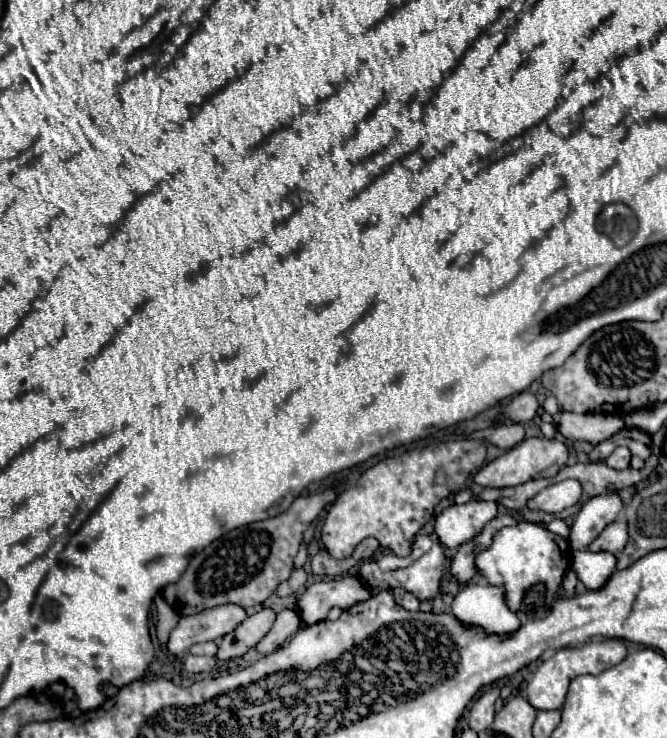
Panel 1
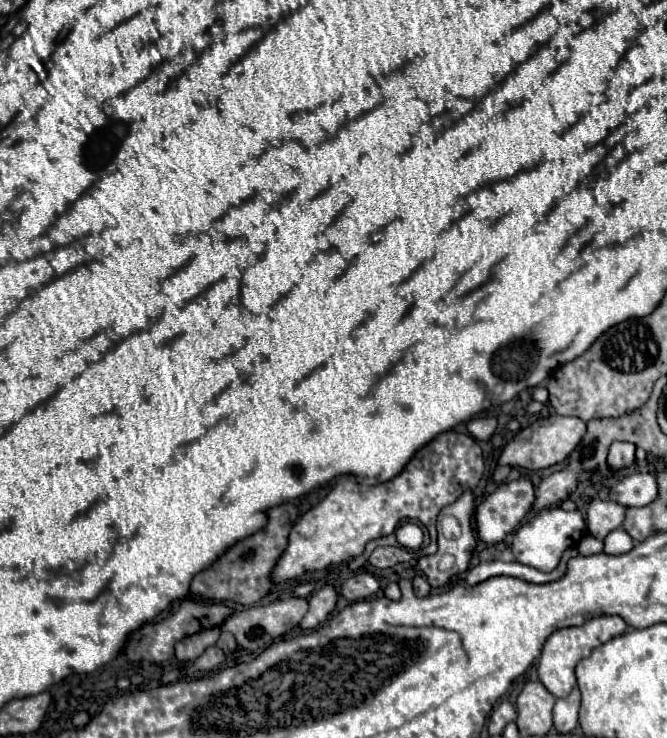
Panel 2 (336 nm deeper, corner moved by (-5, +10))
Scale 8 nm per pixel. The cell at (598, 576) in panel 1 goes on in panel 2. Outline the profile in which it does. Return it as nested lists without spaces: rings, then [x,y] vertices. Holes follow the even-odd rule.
[[[617,528],[617,530],[609,532],[609,536],[603,542],[605,542],[603,552],[607,552],[607,554],[625,554],[633,548],[633,540],[623,528]]]

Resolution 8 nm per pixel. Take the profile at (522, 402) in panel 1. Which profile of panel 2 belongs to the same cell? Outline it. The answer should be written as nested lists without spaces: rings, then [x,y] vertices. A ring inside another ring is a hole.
[[[475,418],[475,420],[469,420],[467,422],[467,430],[477,440],[489,440],[491,434],[495,432],[495,420],[493,418]]]

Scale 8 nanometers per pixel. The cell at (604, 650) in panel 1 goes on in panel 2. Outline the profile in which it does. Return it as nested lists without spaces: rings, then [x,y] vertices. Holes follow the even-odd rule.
[[[597,616],[591,620],[585,620],[581,626],[571,626],[571,628],[561,628],[555,630],[541,652],[539,658],[539,680],[545,684],[545,688],[555,696],[555,698],[565,698],[573,686],[575,686],[575,666],[581,658],[589,656],[597,644],[603,644],[615,636],[621,636],[627,632],[627,624],[621,616]]]

